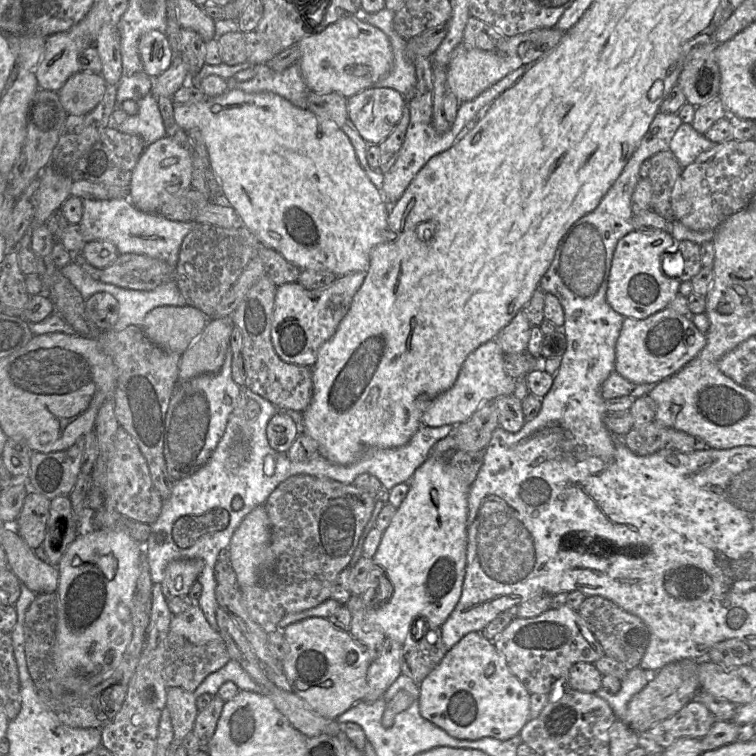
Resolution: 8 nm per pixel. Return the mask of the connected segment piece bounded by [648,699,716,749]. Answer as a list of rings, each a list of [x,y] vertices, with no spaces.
[[[692,700],[670,718],[658,722],[648,731],[664,749],[683,737],[701,739],[716,721],[714,715],[701,702]]]

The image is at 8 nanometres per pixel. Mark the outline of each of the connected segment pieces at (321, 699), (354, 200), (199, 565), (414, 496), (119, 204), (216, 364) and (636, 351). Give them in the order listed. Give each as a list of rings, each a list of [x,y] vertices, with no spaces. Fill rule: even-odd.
[[[309,617],[289,624],[283,630],[283,635],[289,651],[280,662],[281,668],[292,687],[292,692],[303,699],[316,713],[328,719],[337,720],[338,716],[351,706],[367,697],[367,671],[371,661],[368,660],[368,653],[364,647],[352,637],[349,631],[339,629],[327,618]],[[350,651],[358,654],[358,662],[355,664],[346,662],[346,655]]]
[[[230,89],[222,95],[209,97],[205,102],[175,104],[174,119],[187,132],[193,128],[200,130],[209,153],[210,168],[219,177],[222,185],[223,201],[235,209],[241,223],[254,233],[262,244],[275,249],[301,270],[326,270],[336,274],[337,277],[358,271],[368,271],[371,250],[378,244],[389,240],[388,215],[390,206],[386,203],[381,191],[372,183],[361,167],[349,137],[333,120],[320,118],[309,109],[297,107],[275,93],[248,93],[240,89]]]
[[[185,558],[171,561],[164,572],[161,587],[166,600],[188,595],[204,568],[201,558]]]
[[[432,454],[416,469],[409,481],[406,497],[382,533],[380,544],[372,558],[374,566],[367,579],[367,588],[360,595],[364,604],[364,619],[381,629],[387,638],[403,645],[406,640],[411,639],[410,631],[414,625],[418,633],[425,631],[424,625],[428,629],[441,627],[455,608],[461,596],[465,577],[470,486],[462,480],[460,472],[449,463],[449,460]],[[382,577],[391,585],[390,597],[385,602],[377,604],[376,598]]]
[[[128,198],[109,200],[82,199],[83,215],[80,221],[84,243],[106,240],[114,244],[120,254],[135,253],[165,261],[175,267],[181,244],[195,222],[173,221],[159,214],[137,209]]]
[[[232,316],[210,319],[200,336],[182,353],[178,382],[218,372],[225,361],[234,326]]]
[[[670,306],[645,318],[624,318],[615,349],[614,371],[635,384],[657,384],[679,372],[696,358],[706,345],[706,335],[701,333],[690,316],[677,313]]]

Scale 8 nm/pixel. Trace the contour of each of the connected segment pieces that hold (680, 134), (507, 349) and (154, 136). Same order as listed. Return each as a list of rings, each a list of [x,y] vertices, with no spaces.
[[[682,122],[671,140],[669,149],[684,168],[690,165],[700,153],[716,144],[699,133],[692,124]]]
[[[522,309],[500,330],[494,340],[498,342],[503,353],[524,353],[530,338],[531,327]]]
[[[149,93],[136,102],[137,114],[128,116],[122,124],[113,128],[126,134],[140,136],[146,146],[167,136],[155,96]]]

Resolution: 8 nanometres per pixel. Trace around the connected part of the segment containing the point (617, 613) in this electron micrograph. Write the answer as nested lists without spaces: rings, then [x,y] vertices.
[[[587,596],[578,610],[587,627],[600,643],[605,655],[621,662],[628,670],[639,667],[650,642],[646,623],[604,596]]]

